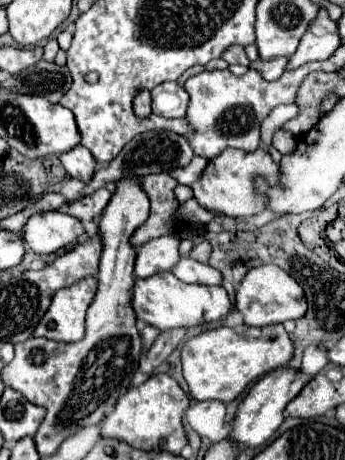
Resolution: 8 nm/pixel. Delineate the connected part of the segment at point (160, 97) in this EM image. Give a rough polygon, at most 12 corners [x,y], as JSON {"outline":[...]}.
{"outline":[[162,83],[152,93],[152,113],[186,115],[188,93],[178,83]]}

